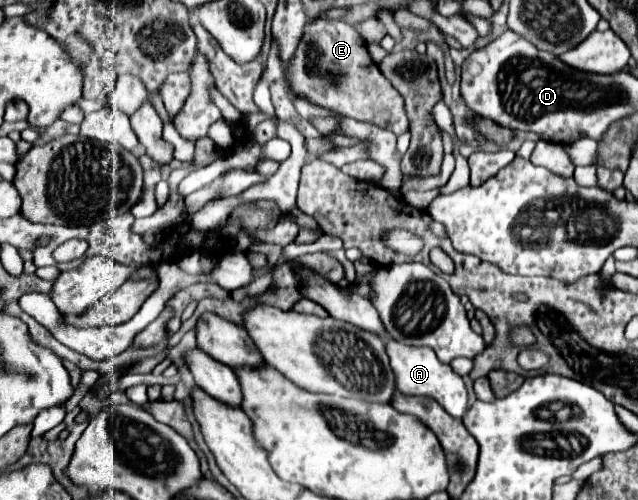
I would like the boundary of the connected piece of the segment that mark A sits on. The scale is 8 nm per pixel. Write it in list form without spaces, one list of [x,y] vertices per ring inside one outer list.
[[[388,339],[386,341],[386,353],[390,357],[390,367],[396,373],[396,389],[404,395],[426,395],[436,399],[452,417],[462,419],[468,405],[468,393],[464,387],[464,381],[458,373],[452,371],[450,365],[444,365],[438,361],[436,353],[428,347],[412,347],[412,345],[400,345],[398,341]]]

